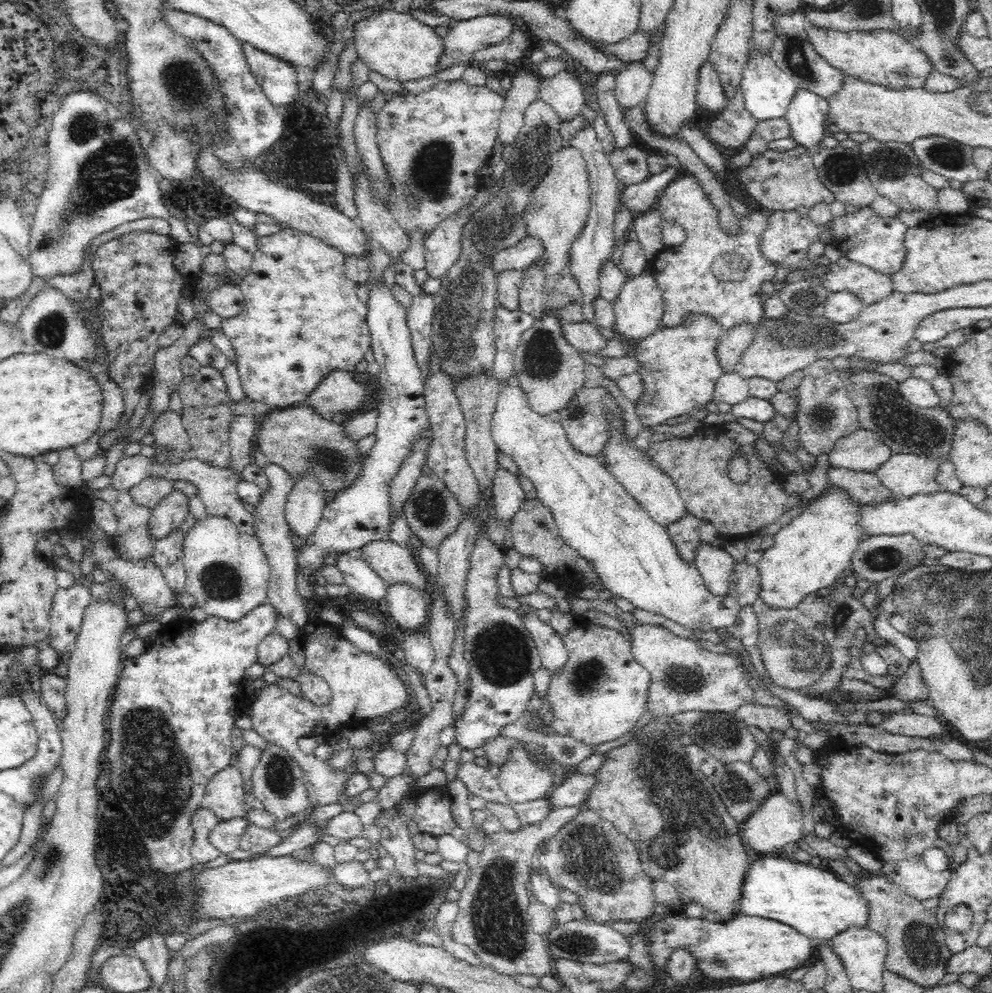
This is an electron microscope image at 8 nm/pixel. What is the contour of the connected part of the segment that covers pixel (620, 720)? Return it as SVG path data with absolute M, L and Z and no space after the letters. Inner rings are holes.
M581 622L561 636L567 659L551 676L546 701L552 707L550 728L554 733L569 736L598 746L627 734L648 708L650 673L633 657L631 642L616 630L598 624Z

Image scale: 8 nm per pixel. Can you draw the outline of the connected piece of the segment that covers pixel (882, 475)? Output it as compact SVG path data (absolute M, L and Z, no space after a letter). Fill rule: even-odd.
M892 454L875 470L875 475L898 497L934 494L940 491L935 477L940 463L936 455Z

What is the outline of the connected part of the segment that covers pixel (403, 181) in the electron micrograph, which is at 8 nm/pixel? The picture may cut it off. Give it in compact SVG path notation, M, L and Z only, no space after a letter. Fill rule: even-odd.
M457 79L452 82L436 81L430 90L416 95L396 94L378 112L376 142L389 178L389 206L395 221L405 230L408 241L416 230L430 235L446 218L458 214L474 200L481 186L478 171L489 163L492 156L504 102L502 94L488 90L486 86L469 86L462 79Z

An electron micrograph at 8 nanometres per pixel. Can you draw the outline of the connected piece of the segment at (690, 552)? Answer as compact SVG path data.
M687 512L682 515L682 518L667 526L670 539L674 541L680 557L687 564L696 560L698 545L701 544L700 537L698 537L700 524L702 524L702 519Z

